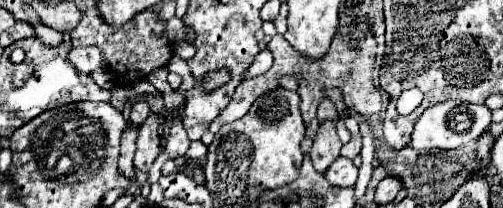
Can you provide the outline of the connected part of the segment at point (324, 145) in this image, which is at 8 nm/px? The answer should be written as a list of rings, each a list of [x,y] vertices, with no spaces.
[[[321,123],[319,133],[315,135],[313,147],[311,147],[311,161],[317,173],[325,173],[329,169],[329,165],[339,157],[339,149],[341,149],[341,141],[335,133],[335,125],[333,123]]]

